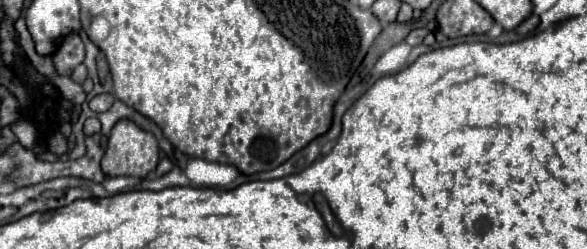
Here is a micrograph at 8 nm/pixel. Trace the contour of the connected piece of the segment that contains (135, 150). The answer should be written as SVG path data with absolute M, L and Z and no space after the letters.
M120 119L108 139L102 159L106 175L146 177L160 159L158 141L152 133L140 129L132 119Z

